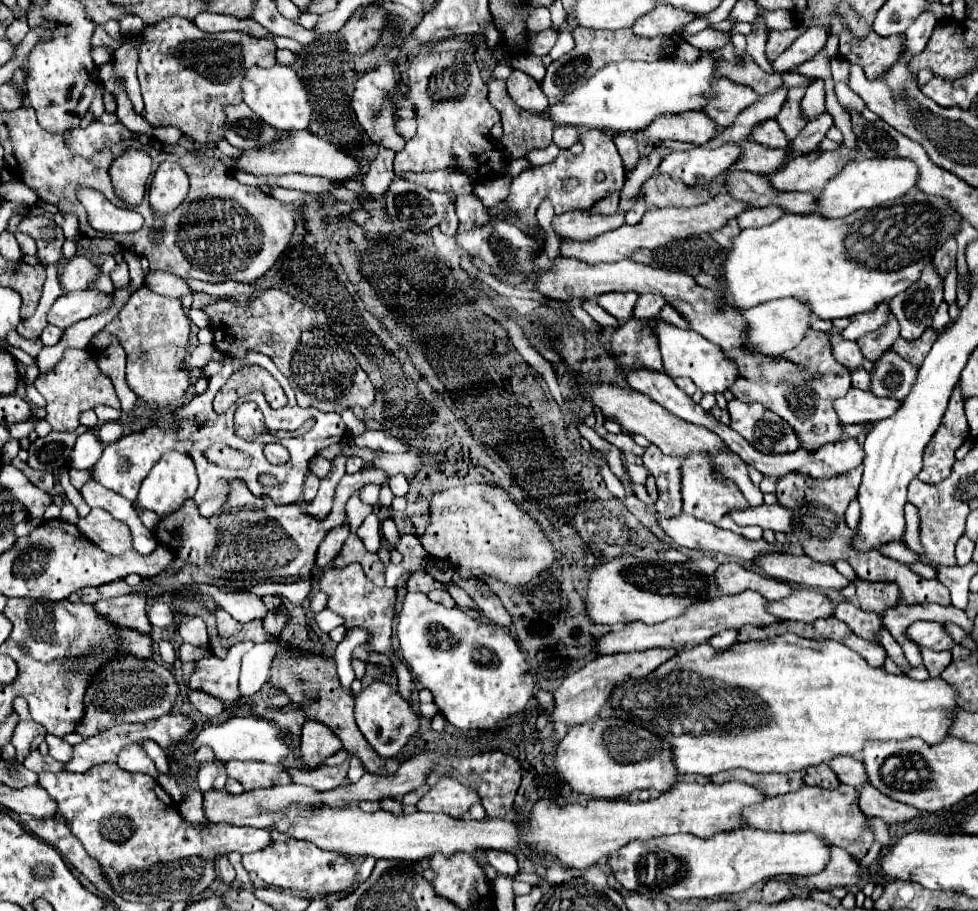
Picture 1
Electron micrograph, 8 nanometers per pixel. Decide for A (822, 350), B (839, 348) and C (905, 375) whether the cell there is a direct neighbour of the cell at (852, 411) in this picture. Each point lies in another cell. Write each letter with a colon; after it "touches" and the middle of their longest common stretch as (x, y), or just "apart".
A: touches (834, 407)
B: apart
C: touches (885, 396)

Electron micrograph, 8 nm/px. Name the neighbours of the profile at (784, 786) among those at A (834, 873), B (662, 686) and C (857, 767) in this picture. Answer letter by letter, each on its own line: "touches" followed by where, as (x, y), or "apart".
A: apart
B: touches (756, 772)
C: apart

